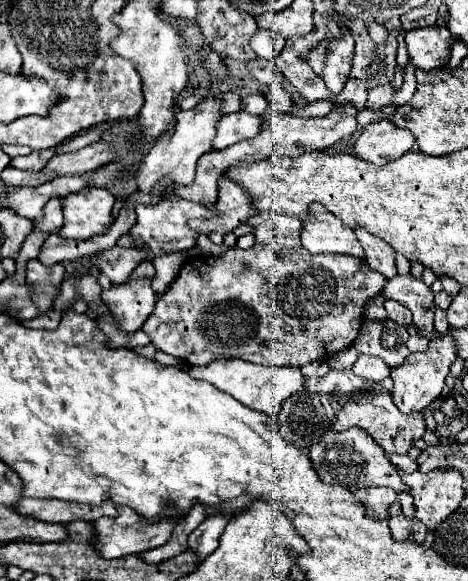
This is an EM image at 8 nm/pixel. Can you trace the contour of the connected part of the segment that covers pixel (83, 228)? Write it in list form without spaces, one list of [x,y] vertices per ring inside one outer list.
[[[84,187],[68,193],[62,201],[64,227],[58,231],[64,239],[92,239],[106,233],[112,223],[114,195],[104,187]]]

